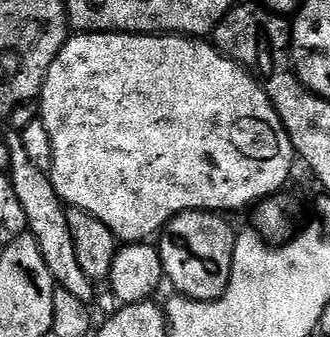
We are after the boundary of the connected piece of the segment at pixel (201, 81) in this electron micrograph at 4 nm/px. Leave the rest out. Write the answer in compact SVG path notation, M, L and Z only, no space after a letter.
M83 32L71 35L60 54L56 54L56 62L52 62L46 75L40 97L40 118L48 130L48 138L52 138L54 161L49 174L62 203L92 214L92 218L100 218L100 222L104 222L104 226L108 226L108 230L112 230L112 234L126 244L141 244L157 237L166 223L182 212L231 214L237 208L249 209L259 200L281 193L290 171L296 165L296 153L286 128L261 84L248 69L227 58L206 38L137 32Z

